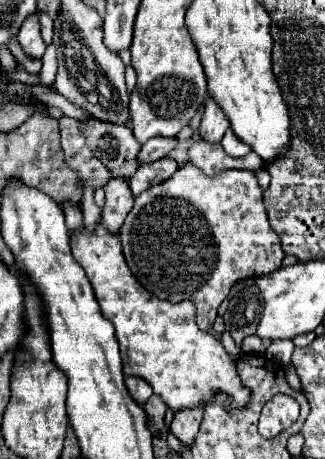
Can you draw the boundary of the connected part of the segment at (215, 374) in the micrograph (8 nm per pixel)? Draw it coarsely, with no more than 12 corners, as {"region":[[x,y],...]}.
{"region":[[102,220],[70,234],[124,374],[172,410],[250,390],[220,340],[126,266]]}

